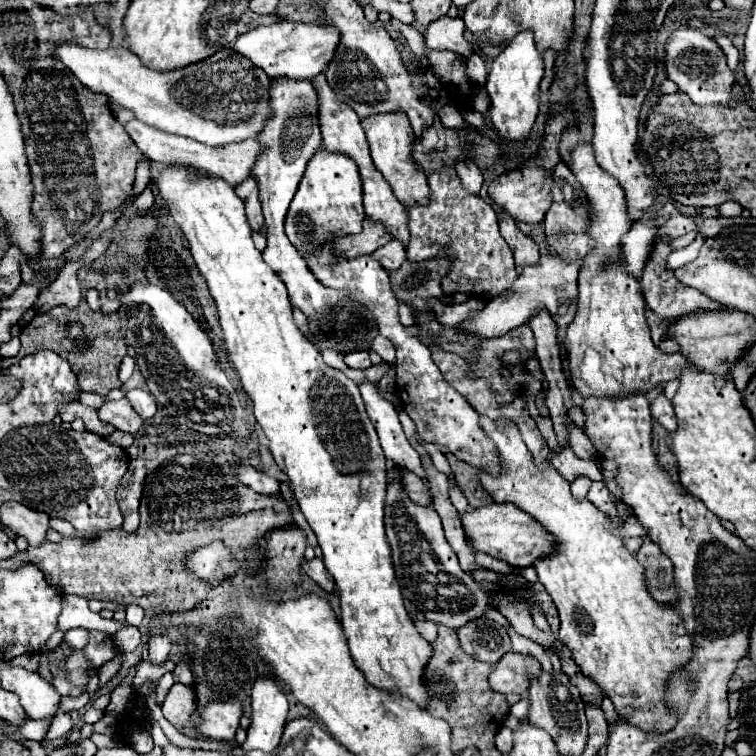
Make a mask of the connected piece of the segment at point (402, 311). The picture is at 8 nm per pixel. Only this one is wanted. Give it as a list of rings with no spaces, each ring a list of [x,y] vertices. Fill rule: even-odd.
[[[404,303],[400,304],[398,315],[400,317],[400,322],[407,327],[413,326],[416,322],[416,313]]]

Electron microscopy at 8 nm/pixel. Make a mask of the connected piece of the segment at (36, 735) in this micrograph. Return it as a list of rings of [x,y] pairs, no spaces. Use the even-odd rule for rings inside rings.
[[[27,719],[23,725],[17,728],[25,738],[40,742],[46,737],[50,723],[47,721]]]

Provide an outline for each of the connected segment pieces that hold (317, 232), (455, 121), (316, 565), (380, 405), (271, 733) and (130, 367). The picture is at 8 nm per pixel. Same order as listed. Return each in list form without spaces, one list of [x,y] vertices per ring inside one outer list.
[[[318,149],[306,165],[306,173],[298,185],[298,191],[290,203],[286,215],[286,235],[292,245],[302,253],[302,257],[326,241],[332,235],[360,233],[364,221],[362,207],[362,185],[356,163],[342,153],[330,153]]]
[[[438,107],[438,111],[440,111],[442,125],[446,125],[446,127],[462,127],[462,125],[466,125],[462,113],[456,107]]]
[[[314,557],[312,561],[304,559],[304,561],[302,561],[302,571],[304,571],[310,579],[314,579],[324,591],[334,591],[334,579],[332,579],[330,573],[326,571],[322,559],[316,559],[316,557]]]
[[[362,381],[358,387],[360,387],[362,399],[364,399],[368,417],[370,417],[370,421],[374,423],[374,427],[378,431],[384,455],[390,461],[394,461],[396,465],[402,465],[404,469],[408,469],[408,471],[412,471],[412,473],[426,479],[426,475],[422,471],[422,465],[420,465],[420,455],[408,443],[408,439],[402,431],[402,425],[398,421],[394,405],[382,397],[376,383]]]
[[[258,679],[252,689],[252,723],[242,749],[272,753],[280,743],[286,717],[288,699],[282,687],[272,679]]]
[[[126,355],[126,357],[122,359],[122,365],[120,365],[120,375],[118,375],[122,383],[130,379],[130,375],[132,375],[132,371],[134,371],[134,367],[136,367],[136,363],[134,363],[134,359],[132,359],[130,355]]]

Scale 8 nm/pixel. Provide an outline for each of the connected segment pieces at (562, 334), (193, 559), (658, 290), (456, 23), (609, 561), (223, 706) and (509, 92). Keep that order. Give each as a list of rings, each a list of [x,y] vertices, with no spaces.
[[[577,299],[574,300],[568,307],[568,311],[562,315],[554,315],[553,319],[557,324],[558,331],[557,331],[557,341],[563,343],[566,337],[566,331],[568,325],[573,321],[576,310],[577,310]]]
[[[212,541],[210,545],[194,549],[190,555],[184,557],[184,567],[200,577],[200,581],[210,581],[222,561],[228,561],[232,557],[230,549],[222,541]]]
[[[656,239],[654,245],[652,245],[652,251],[650,251],[650,257],[646,261],[646,267],[644,267],[644,273],[640,277],[640,285],[642,285],[642,293],[644,293],[644,301],[646,305],[662,319],[676,319],[684,313],[692,313],[692,311],[712,311],[712,309],[722,309],[716,301],[712,301],[710,297],[706,297],[704,293],[692,289],[692,287],[684,287],[676,281],[674,273],[666,269],[666,257],[672,249],[668,247],[668,243],[664,243],[662,239]]]
[[[440,17],[434,21],[426,31],[426,41],[430,49],[450,49],[458,55],[470,57],[474,47],[470,41],[464,39],[464,21],[460,17]]]
[[[480,415],[480,427],[486,437],[490,437],[500,455],[500,473],[488,475],[478,469],[478,479],[484,491],[496,503],[512,503],[534,521],[538,521],[546,533],[554,537],[554,551],[546,557],[540,557],[532,567],[538,573],[538,581],[544,585],[546,593],[552,597],[560,615],[560,633],[558,639],[564,641],[574,651],[574,661],[584,675],[592,677],[610,697],[618,713],[630,719],[640,729],[668,731],[674,727],[674,717],[666,713],[664,705],[664,685],[666,677],[684,665],[692,655],[692,643],[686,629],[680,625],[678,613],[674,613],[664,603],[654,601],[644,585],[644,567],[634,559],[634,555],[624,547],[624,543],[610,531],[606,515],[596,509],[588,499],[574,499],[570,493],[568,481],[552,467],[552,463],[538,465],[534,463],[532,453],[526,449],[518,427],[510,419],[492,421],[486,415]]]
[[[210,703],[200,715],[198,731],[214,741],[234,743],[234,735],[242,717],[240,703]]]
[[[530,31],[518,33],[504,49],[502,53],[492,61],[488,79],[484,89],[488,91],[488,97],[492,101],[490,117],[492,125],[498,129],[502,139],[508,139],[512,143],[520,143],[528,137],[534,119],[538,115],[540,105],[540,81],[544,77],[544,61],[534,45],[534,35]]]

